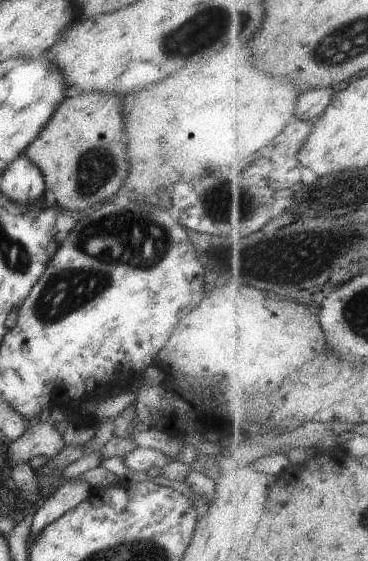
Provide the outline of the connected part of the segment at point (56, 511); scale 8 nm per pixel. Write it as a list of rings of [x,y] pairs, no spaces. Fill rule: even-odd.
[[[69,480],[57,486],[50,495],[44,498],[43,503],[33,510],[27,543],[31,543],[45,525],[84,500],[91,489],[87,482],[77,480]]]

